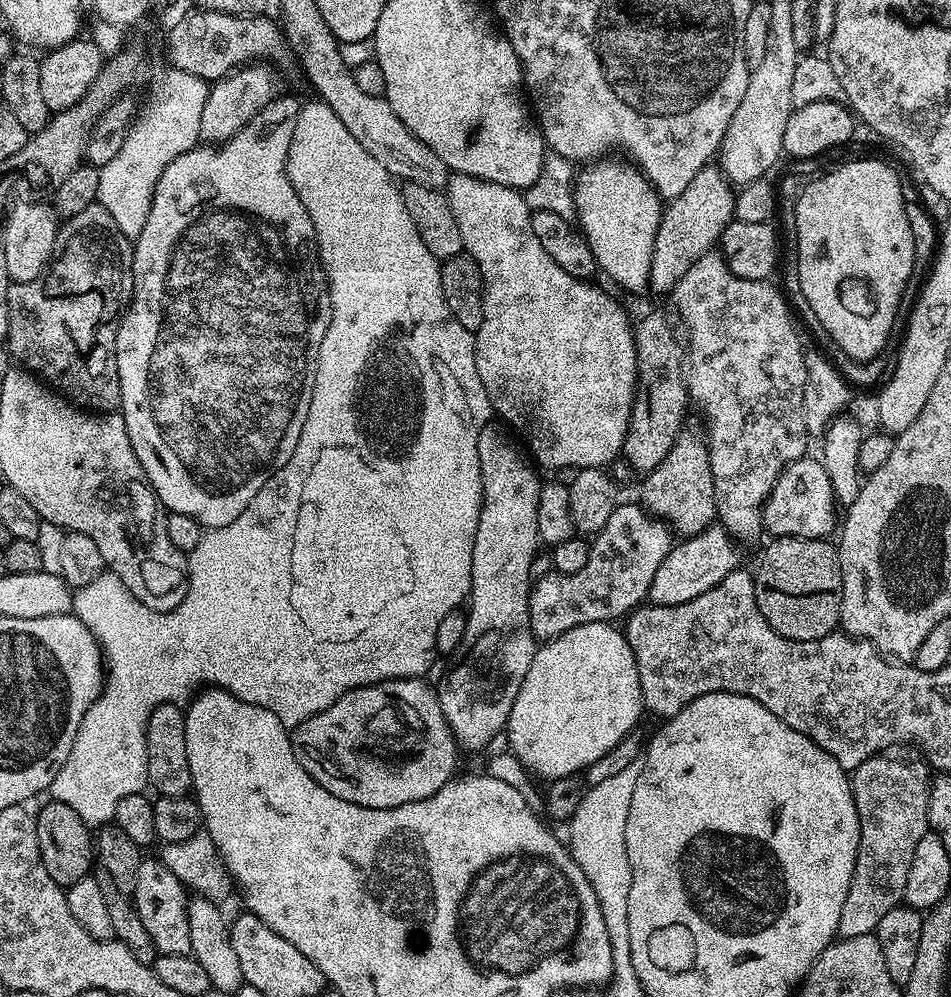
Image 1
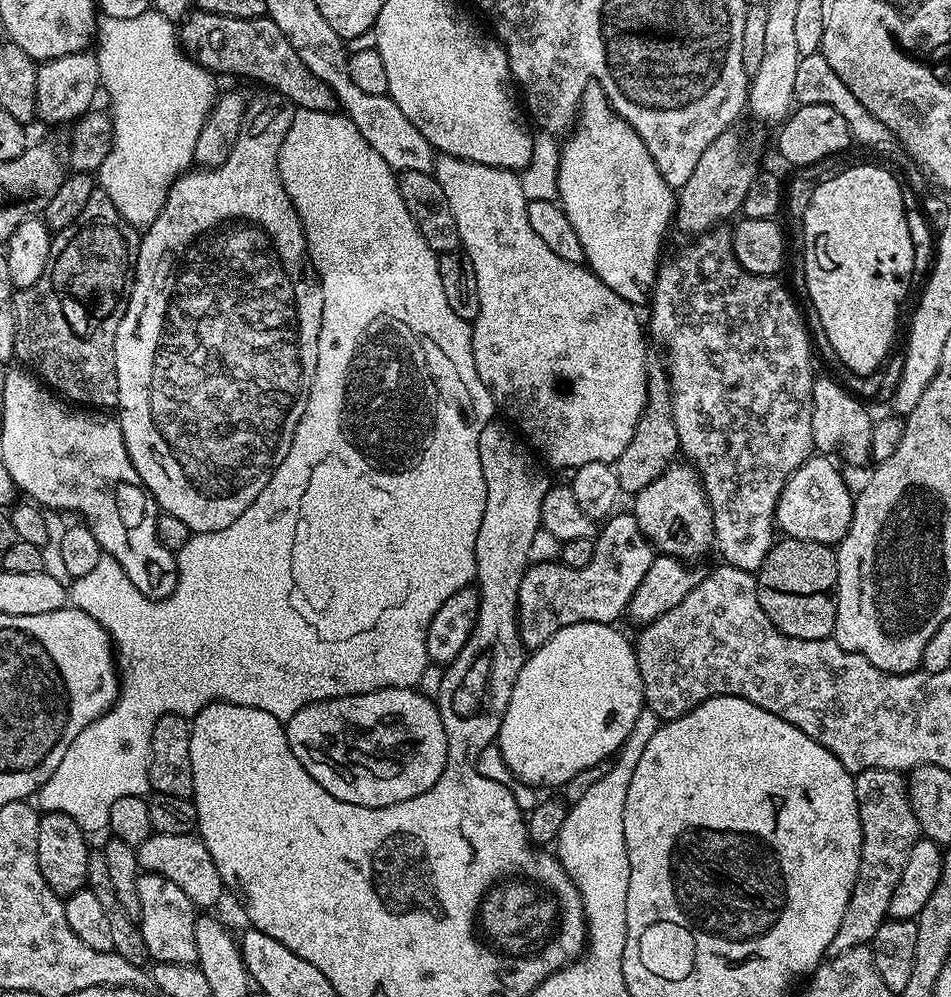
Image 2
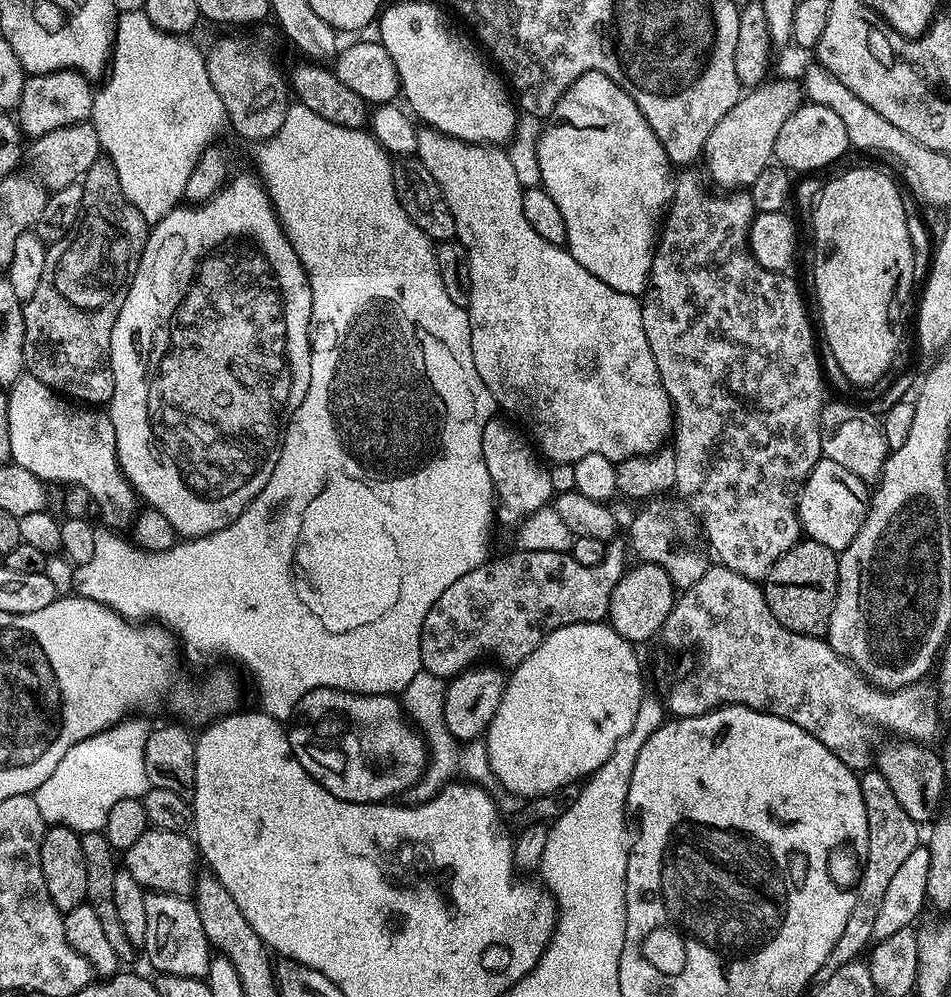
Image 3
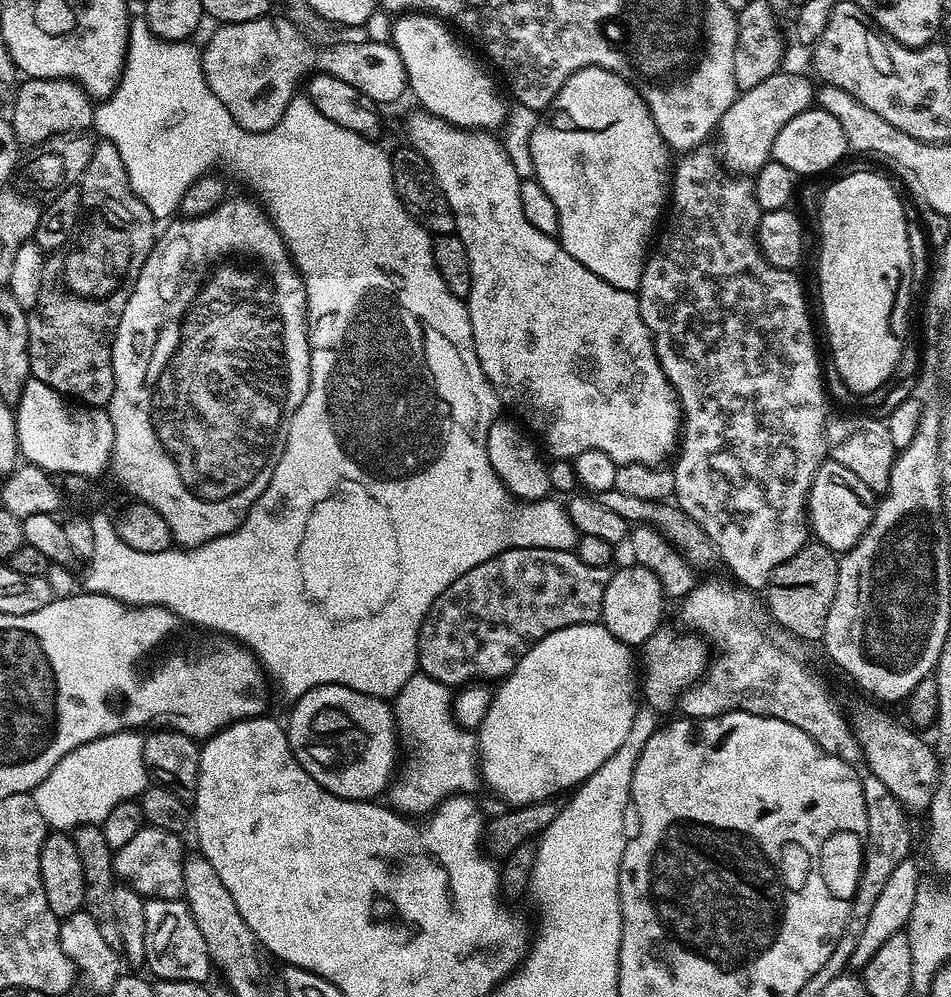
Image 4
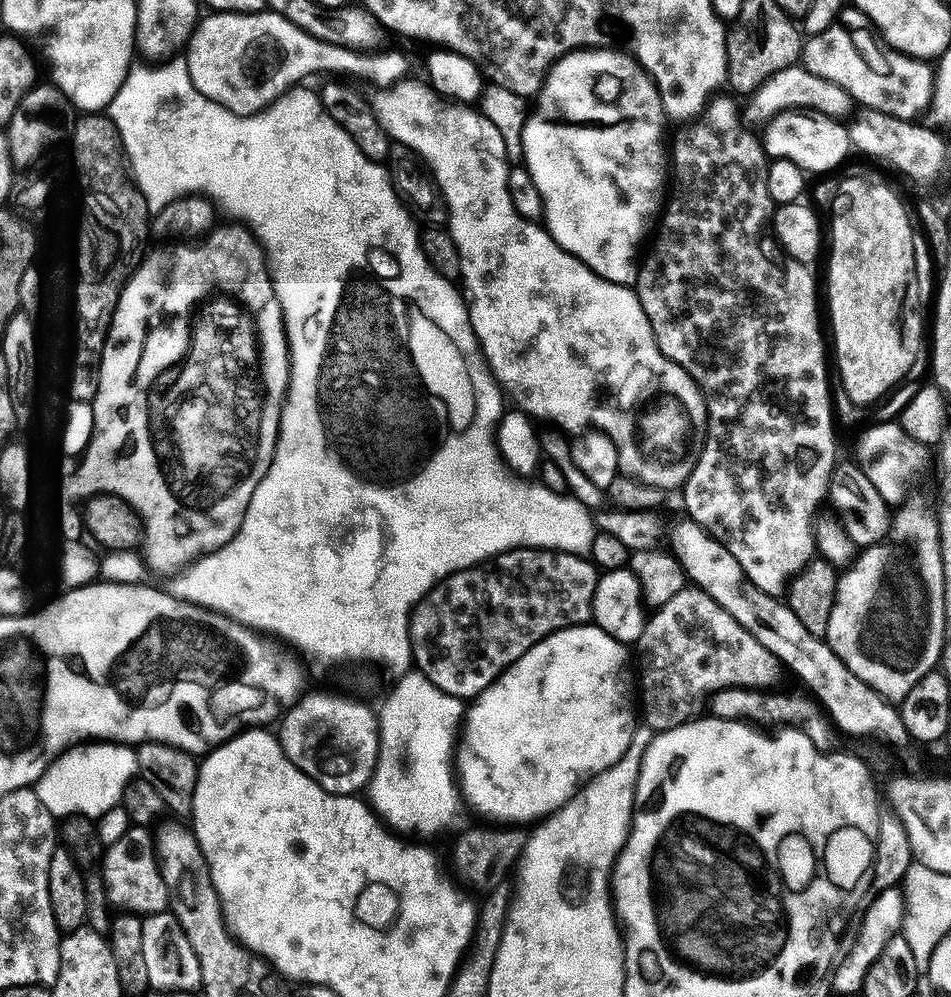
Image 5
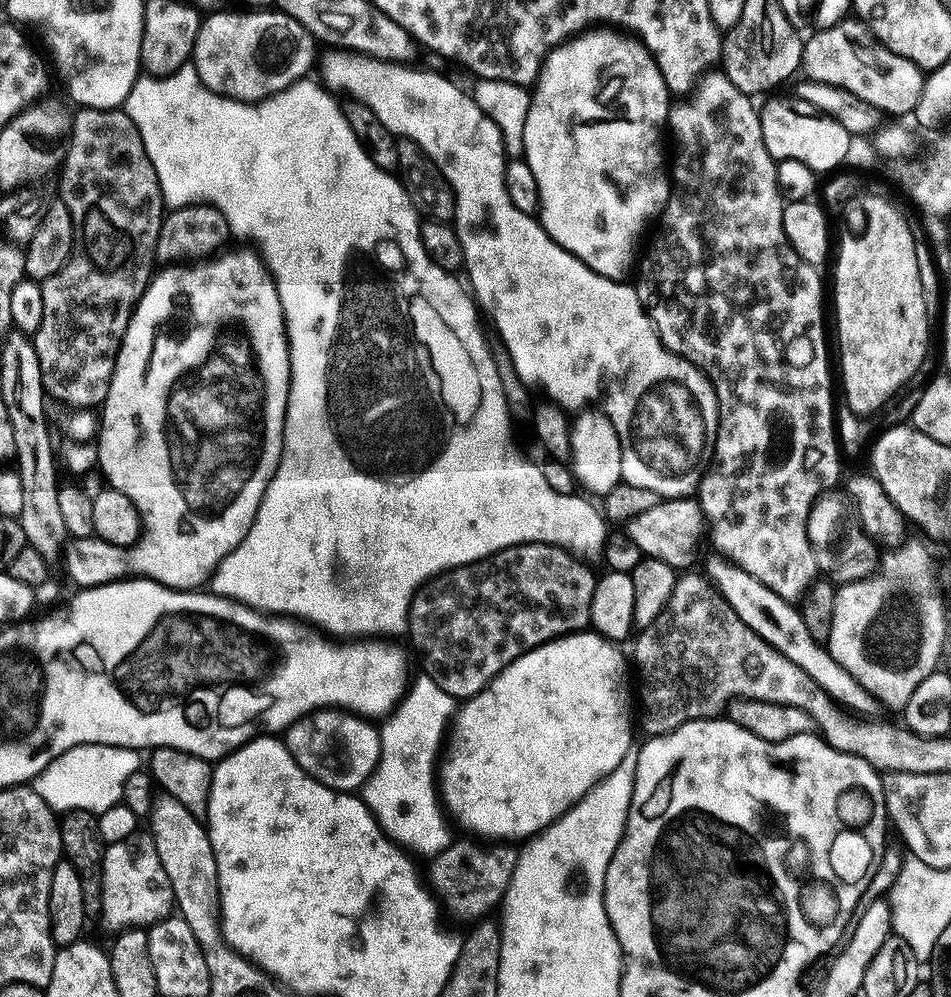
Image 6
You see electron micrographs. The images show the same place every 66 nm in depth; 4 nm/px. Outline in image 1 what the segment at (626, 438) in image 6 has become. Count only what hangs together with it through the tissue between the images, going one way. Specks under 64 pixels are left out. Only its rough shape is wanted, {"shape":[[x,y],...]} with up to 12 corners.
{"shape":[[449,175],[492,411],[541,469],[621,455],[634,324]]}

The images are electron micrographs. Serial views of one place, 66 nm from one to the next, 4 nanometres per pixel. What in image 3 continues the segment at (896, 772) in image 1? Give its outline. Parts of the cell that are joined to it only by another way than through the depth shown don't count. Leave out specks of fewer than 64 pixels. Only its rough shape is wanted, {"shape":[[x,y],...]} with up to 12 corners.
{"shape":[[878,770],[860,776],[868,849],[830,975],[874,940],[878,906],[922,832]]}

